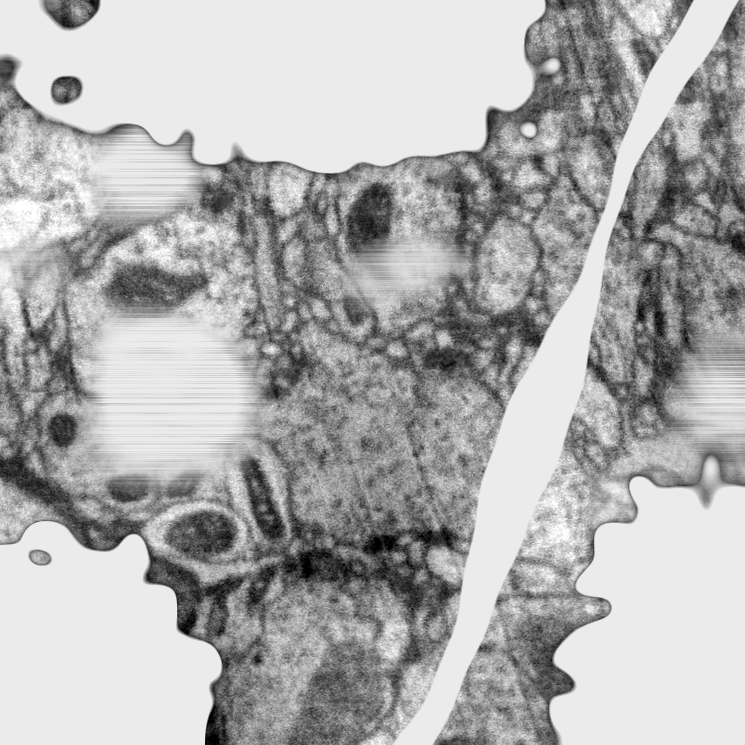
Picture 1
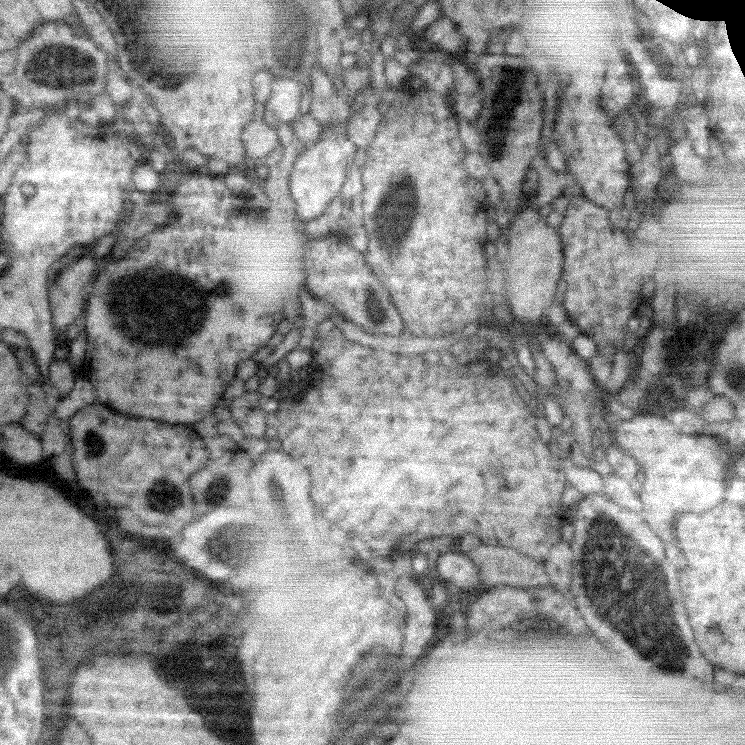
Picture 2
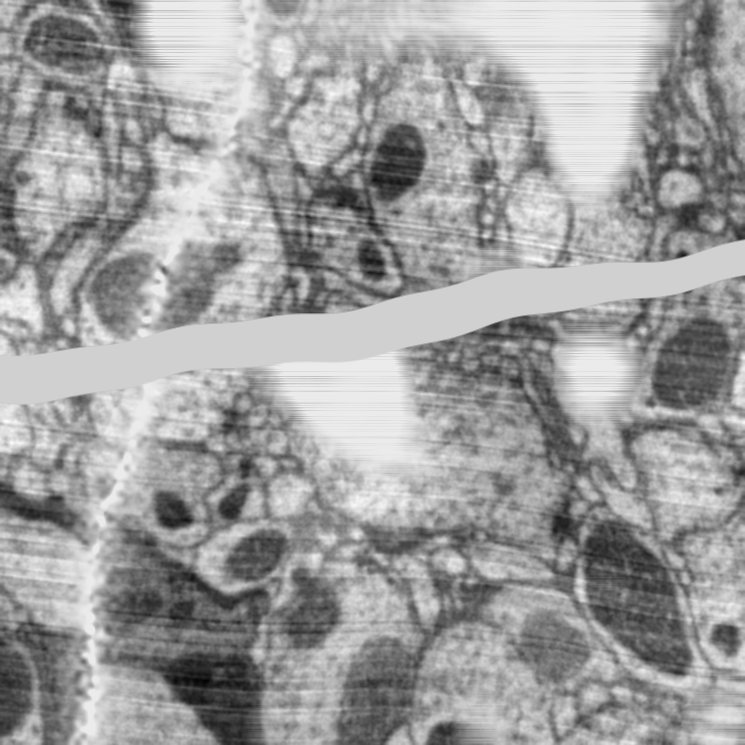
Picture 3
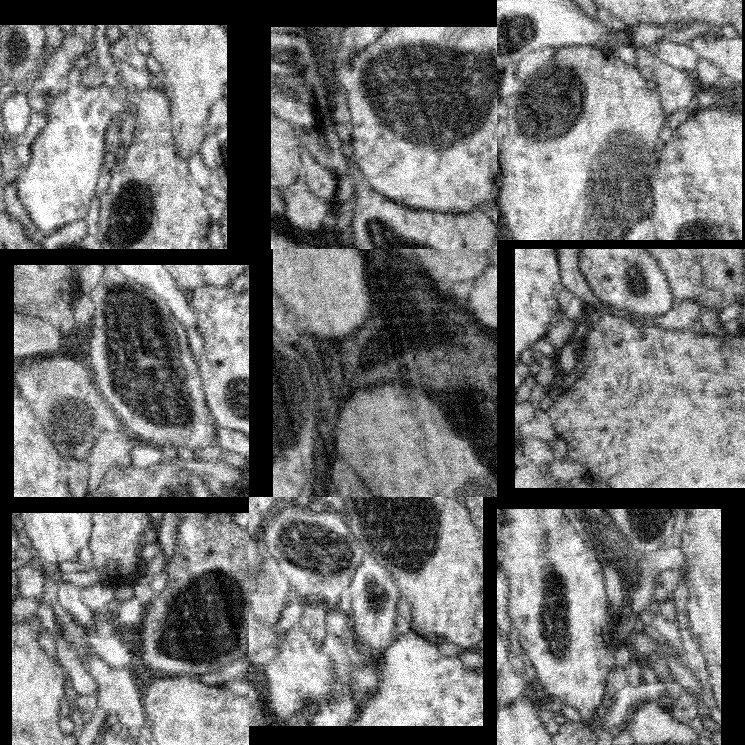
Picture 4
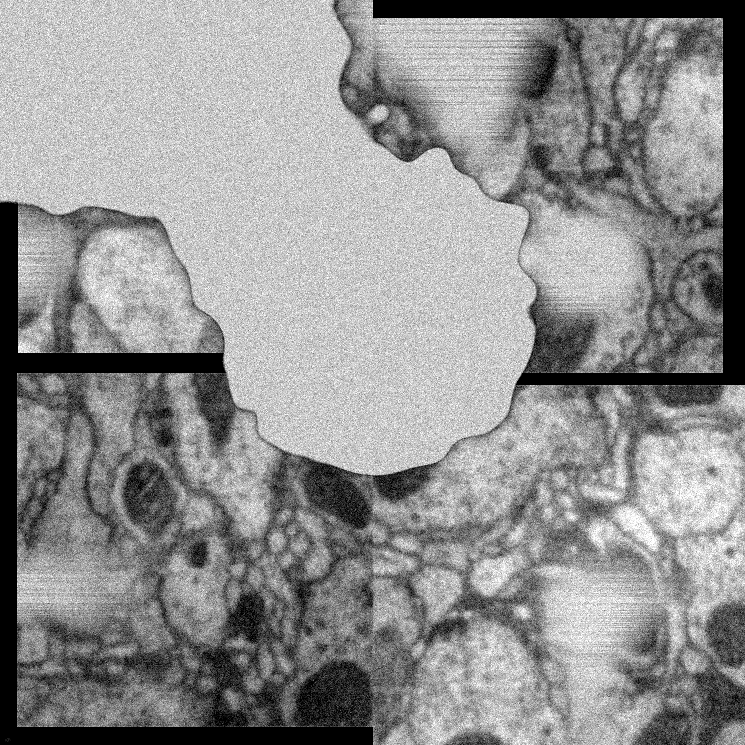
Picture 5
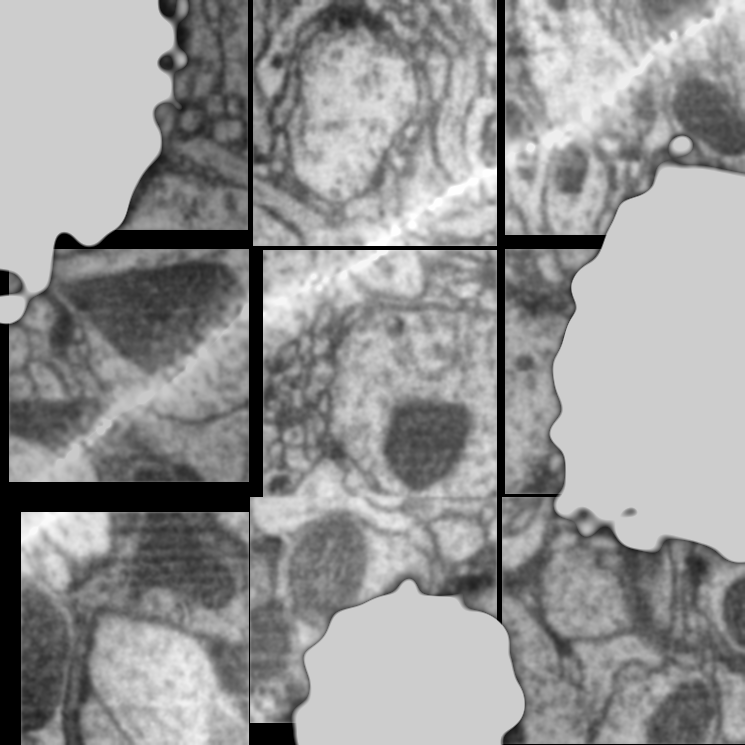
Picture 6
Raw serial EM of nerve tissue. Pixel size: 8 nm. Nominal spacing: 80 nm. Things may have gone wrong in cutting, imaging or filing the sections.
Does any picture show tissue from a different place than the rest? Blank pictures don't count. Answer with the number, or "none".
none

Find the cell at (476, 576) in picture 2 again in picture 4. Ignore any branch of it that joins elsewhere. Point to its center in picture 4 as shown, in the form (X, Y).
(683, 58)

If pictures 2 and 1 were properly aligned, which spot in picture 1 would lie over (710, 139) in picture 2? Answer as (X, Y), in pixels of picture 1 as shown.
(719, 143)

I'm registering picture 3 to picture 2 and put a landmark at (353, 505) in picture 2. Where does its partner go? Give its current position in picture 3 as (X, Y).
(358, 509)

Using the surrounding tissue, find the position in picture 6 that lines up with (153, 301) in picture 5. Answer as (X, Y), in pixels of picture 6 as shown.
(165, 703)

